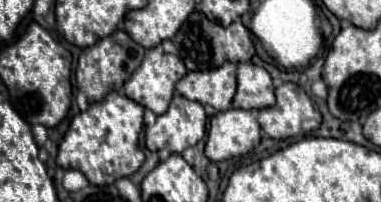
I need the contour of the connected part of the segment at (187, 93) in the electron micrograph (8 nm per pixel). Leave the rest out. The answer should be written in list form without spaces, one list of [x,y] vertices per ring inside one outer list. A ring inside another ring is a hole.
[[[227,62],[227,66],[221,66],[219,70],[189,72],[177,82],[175,88],[181,96],[195,100],[203,106],[213,106],[219,112],[229,110],[237,90],[235,70],[235,64]]]

